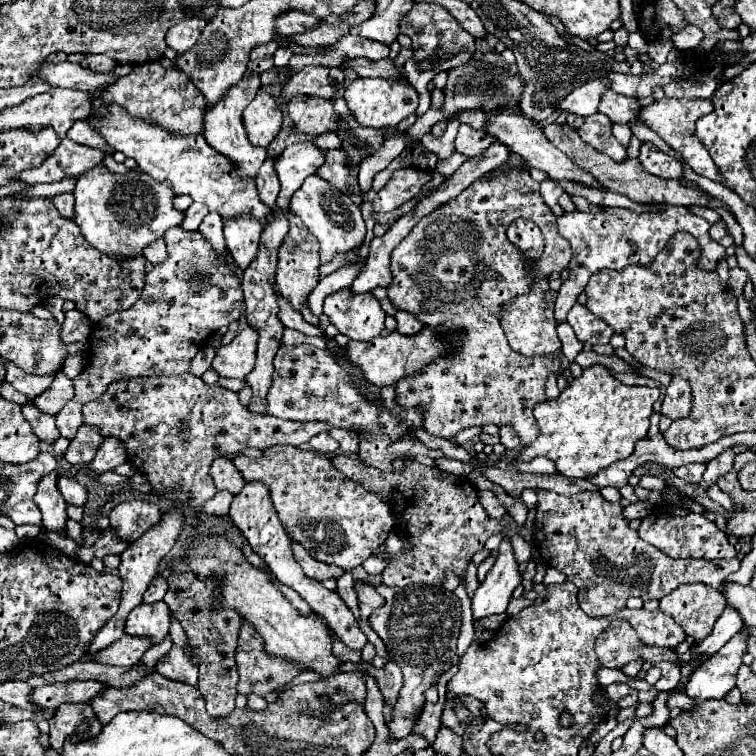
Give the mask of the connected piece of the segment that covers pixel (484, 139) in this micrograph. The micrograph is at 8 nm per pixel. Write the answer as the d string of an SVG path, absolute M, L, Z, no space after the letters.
M461 123L459 127L459 133L457 133L457 139L455 139L455 149L459 153L465 153L467 157L475 157L479 155L481 151L487 149L487 145L495 143L497 139L493 135L489 135L487 131L481 131L481 129L473 129L469 127L467 123Z

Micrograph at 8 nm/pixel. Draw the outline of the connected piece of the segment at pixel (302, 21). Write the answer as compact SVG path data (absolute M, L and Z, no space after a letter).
M299 11L283 13L283 15L279 15L279 19L275 23L277 35L295 35L295 33L303 33L317 25L319 25L319 19L315 15L307 15L307 13L299 13Z

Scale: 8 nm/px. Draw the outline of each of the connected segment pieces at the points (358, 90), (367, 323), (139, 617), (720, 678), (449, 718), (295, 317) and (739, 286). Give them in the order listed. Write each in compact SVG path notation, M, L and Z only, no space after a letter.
M359 77L345 89L345 101L355 119L363 127L381 129L385 125L397 125L401 119L417 111L419 93L407 79L383 79L383 77Z
M343 287L325 297L323 313L339 333L357 341L371 341L383 331L385 311L371 293L353 293Z
M157 601L153 605L139 605L125 623L125 633L129 635L147 635L155 643L161 643L169 633L169 607L165 601Z
M747 631L733 635L713 657L709 657L699 669L693 671L685 693L697 703L705 699L721 699L735 687L737 671L747 653Z
M447 691L446 702L441 717L441 723L457 735L462 736L466 729L466 726L463 726L463 724L459 722L453 710L453 699L455 697L455 694L451 693L450 691Z
M279 299L279 307L281 307L279 319L287 329L295 329L295 331L299 331L303 335L309 335L309 337L323 337L323 331L319 327L307 323L301 313L291 311L291 307L287 307L287 303L283 303L283 299Z
M741 267L731 269L731 271L729 271L729 291L731 291L731 295L741 297L741 295L743 295L743 287L745 287L747 281L749 281L747 271L743 271Z

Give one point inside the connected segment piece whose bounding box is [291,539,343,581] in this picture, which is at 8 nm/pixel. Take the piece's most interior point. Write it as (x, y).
(319, 571)

